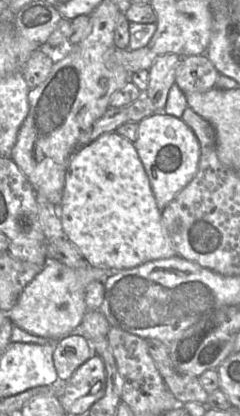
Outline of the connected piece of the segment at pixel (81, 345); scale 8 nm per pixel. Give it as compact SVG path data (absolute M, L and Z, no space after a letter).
M69 334L55 342L53 362L59 381L68 380L94 352L90 341L79 334Z

